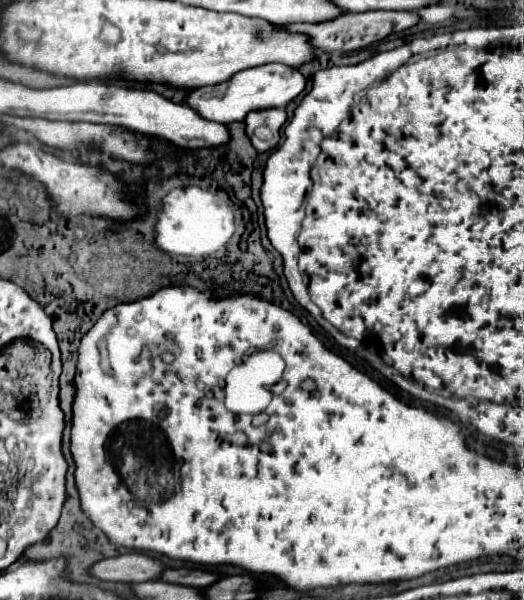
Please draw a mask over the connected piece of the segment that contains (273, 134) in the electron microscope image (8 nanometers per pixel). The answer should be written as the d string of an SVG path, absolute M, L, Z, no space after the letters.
M266 108L262 110L262 136L254 136L252 144L258 154L268 152L278 146L280 142L280 128L286 122L286 110L284 108Z

